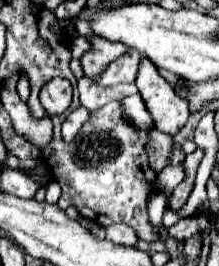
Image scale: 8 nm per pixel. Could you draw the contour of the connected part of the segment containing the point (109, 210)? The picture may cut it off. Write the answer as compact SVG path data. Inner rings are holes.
M111 102L99 110L95 110L89 120L81 126L79 134L75 136L75 140L71 144L65 144L61 138L61 122L65 120L67 114L61 116L49 116L53 122L53 140L41 148L43 158L49 166L49 170L53 172L53 176L57 178L59 186L61 186L61 198L59 198L59 208L67 210L69 206L73 206L81 216L97 222L99 226L109 226L115 222L123 222L127 226L131 226L137 236L145 242L159 242L159 228L149 220L147 214L147 200L149 194L155 192L157 186L157 174L153 172L153 168L149 166L147 160L147 142L149 142L149 130L137 128L133 124L129 124L123 118L123 106L121 102Z

